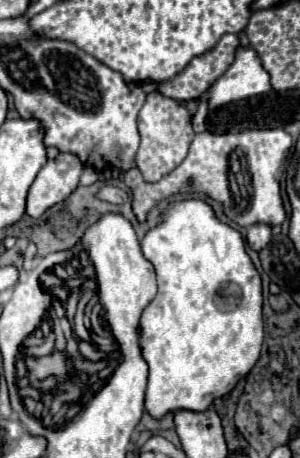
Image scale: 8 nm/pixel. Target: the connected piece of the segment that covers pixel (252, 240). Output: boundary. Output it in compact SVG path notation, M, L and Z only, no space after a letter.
M253 224L247 228L247 246L255 252L263 250L271 240L271 226L267 224Z

